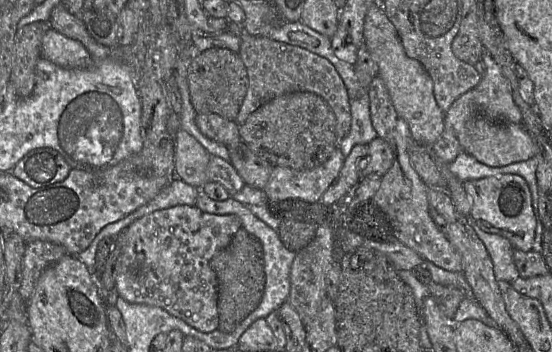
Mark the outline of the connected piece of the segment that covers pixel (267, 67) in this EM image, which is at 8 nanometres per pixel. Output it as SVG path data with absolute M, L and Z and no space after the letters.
M243 29L237 32L241 41L238 54L248 75L248 90L236 118L238 125L243 124L255 110L277 97L292 92L313 92L323 98L334 112L339 140L348 135L352 121L349 96L341 76L327 59L298 46L250 35Z

